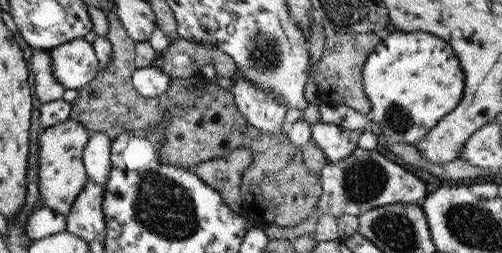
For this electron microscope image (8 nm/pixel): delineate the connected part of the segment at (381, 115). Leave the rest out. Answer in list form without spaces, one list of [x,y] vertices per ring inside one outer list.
[[[387,31],[381,35],[379,44],[362,66],[362,89],[370,103],[366,116],[377,124],[381,138],[386,141],[415,144],[427,131],[432,130],[439,119],[459,104],[463,95],[463,80],[463,69],[452,48],[444,40],[428,32]]]

